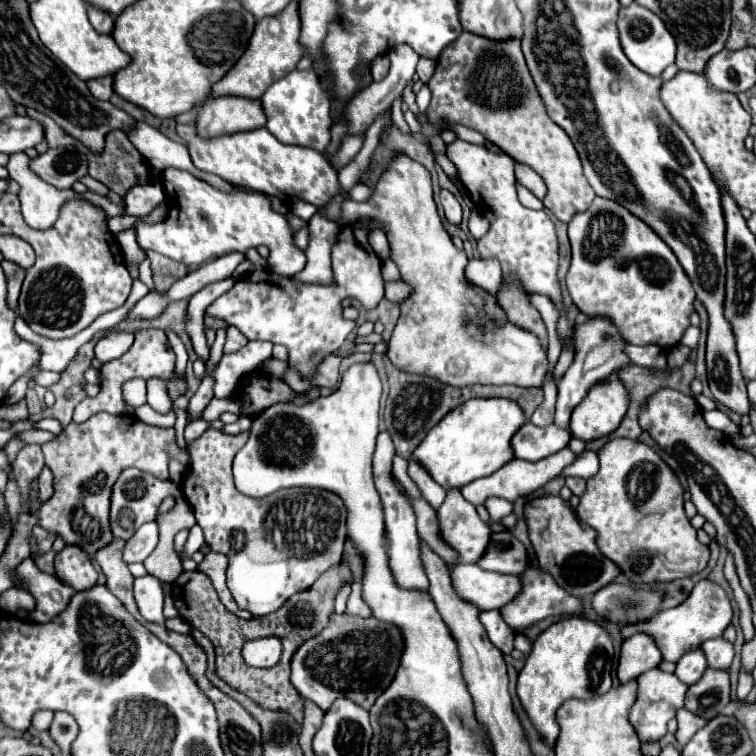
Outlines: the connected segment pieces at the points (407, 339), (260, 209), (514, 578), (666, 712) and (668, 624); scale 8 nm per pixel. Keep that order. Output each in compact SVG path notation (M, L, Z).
M401 155L391 167L383 173L379 183L373 189L373 197L365 203L341 205L339 223L353 223L359 217L379 219L387 231L387 239L391 245L391 259L397 263L401 277L405 283L413 287L413 293L401 303L401 317L391 335L387 357L393 365L407 373L421 373L429 377L437 377L453 387L467 385L517 385L517 387L543 387L549 377L549 359L541 341L511 323L505 317L505 311L495 301L493 295L485 293L477 285L469 285L465 279L465 267L469 263L463 249L457 249L445 231L441 217L437 213L437 205L433 201L431 191L431 175L417 161Z
M175 167L163 169L161 181L165 193L173 194L168 201L171 213L162 221L166 223L151 225L139 221L133 225L137 243L143 251L156 251L185 265L201 265L231 251L243 253L249 247L267 245L270 250L267 258L269 271L289 277L297 275L299 269L305 267L305 251L293 245L293 231L289 229L287 219L273 211L267 195L241 189L225 193L207 181L197 179L189 171Z
M457 565L451 573L453 585L465 601L487 609L501 609L521 593L519 575L503 575L495 571L485 571L479 565Z
M659 669L641 673L637 677L637 683L639 683L639 695L637 695L637 701L633 703L633 707L629 709L629 723L633 725L641 743L653 743L667 735L667 723L675 717L675 711L679 707L683 707L689 685L685 685L677 675L663 673Z
M701 579L695 583L689 597L681 605L657 613L649 621L639 623L637 629L653 635L663 653L663 659L675 663L683 653L701 647L701 643L705 643L709 639L721 637L723 631L727 629L727 625L731 623L731 619L733 619L733 607L731 607L731 601L729 601L727 593L723 591L723 587L709 579Z

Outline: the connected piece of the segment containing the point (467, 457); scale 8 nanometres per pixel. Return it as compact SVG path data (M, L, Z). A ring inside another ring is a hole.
M477 397L445 415L417 447L413 457L443 487L463 487L475 479L487 477L509 463L513 455L511 439L525 425L527 417L517 401L505 397Z

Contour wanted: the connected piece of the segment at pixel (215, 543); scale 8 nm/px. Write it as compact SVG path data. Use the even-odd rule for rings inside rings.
M207 429L199 439L187 443L191 465L181 487L193 507L197 525L203 529L205 543L211 551L229 557L227 587L235 603L251 615L269 615L341 561L347 539L347 507L339 495L323 489L297 489L297 493L285 489L263 499L239 493L233 483L231 461L247 439L249 431L227 435L219 429ZM279 505L283 509L281 525L277 519Z

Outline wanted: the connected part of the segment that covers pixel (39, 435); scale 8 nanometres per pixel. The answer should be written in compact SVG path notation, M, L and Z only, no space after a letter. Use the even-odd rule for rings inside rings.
M33 429L19 433L19 439L21 439L23 443L39 443L39 445L43 445L43 443L47 443L47 441L53 441L53 437L55 437L55 435L49 433L49 431L33 431Z

